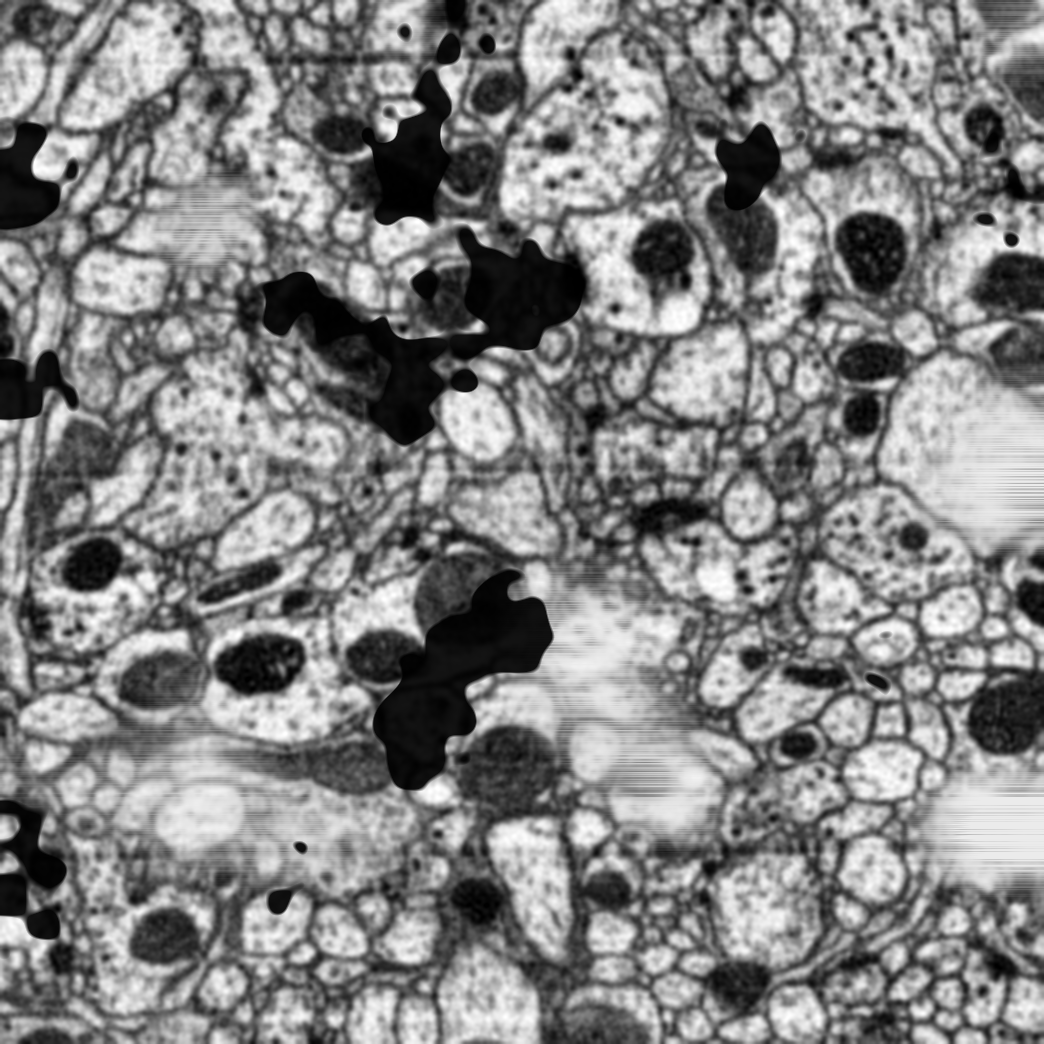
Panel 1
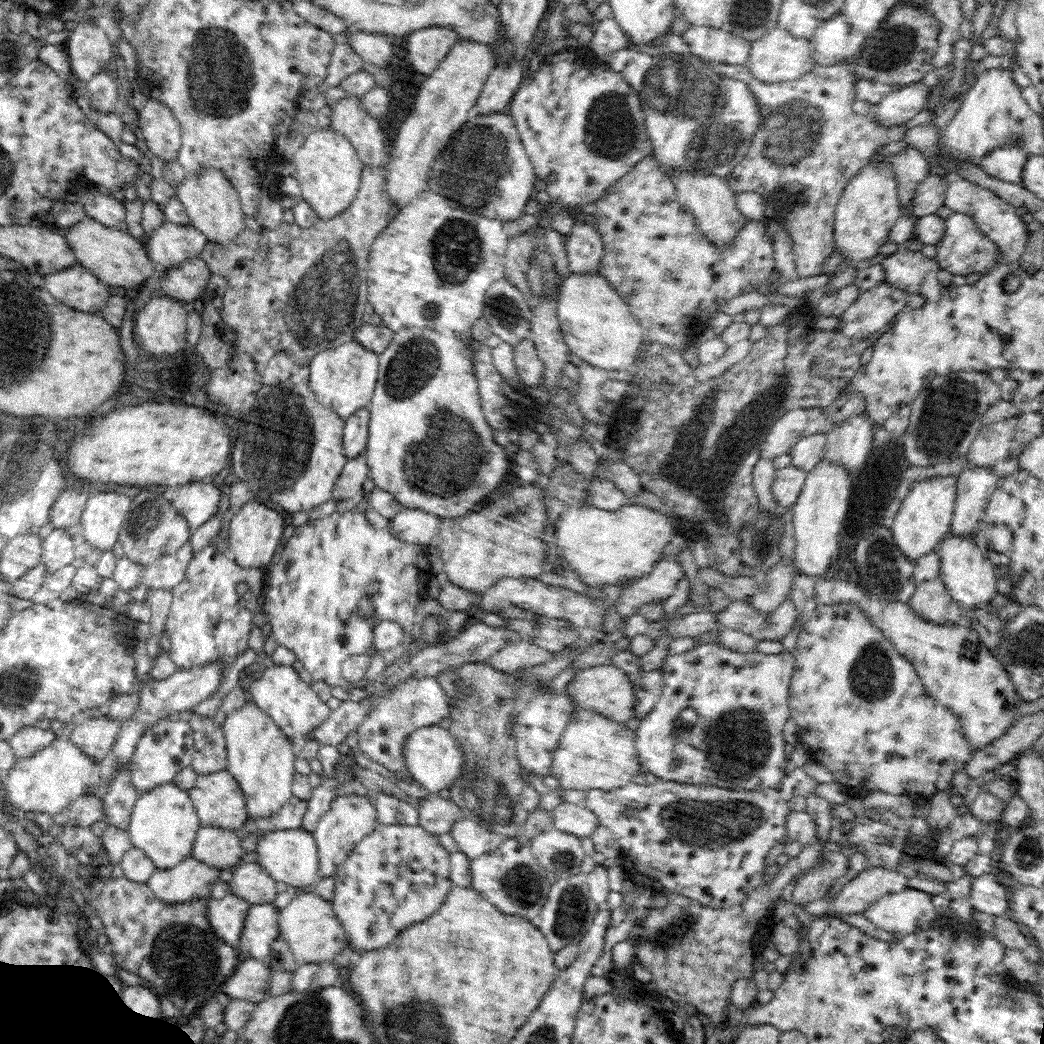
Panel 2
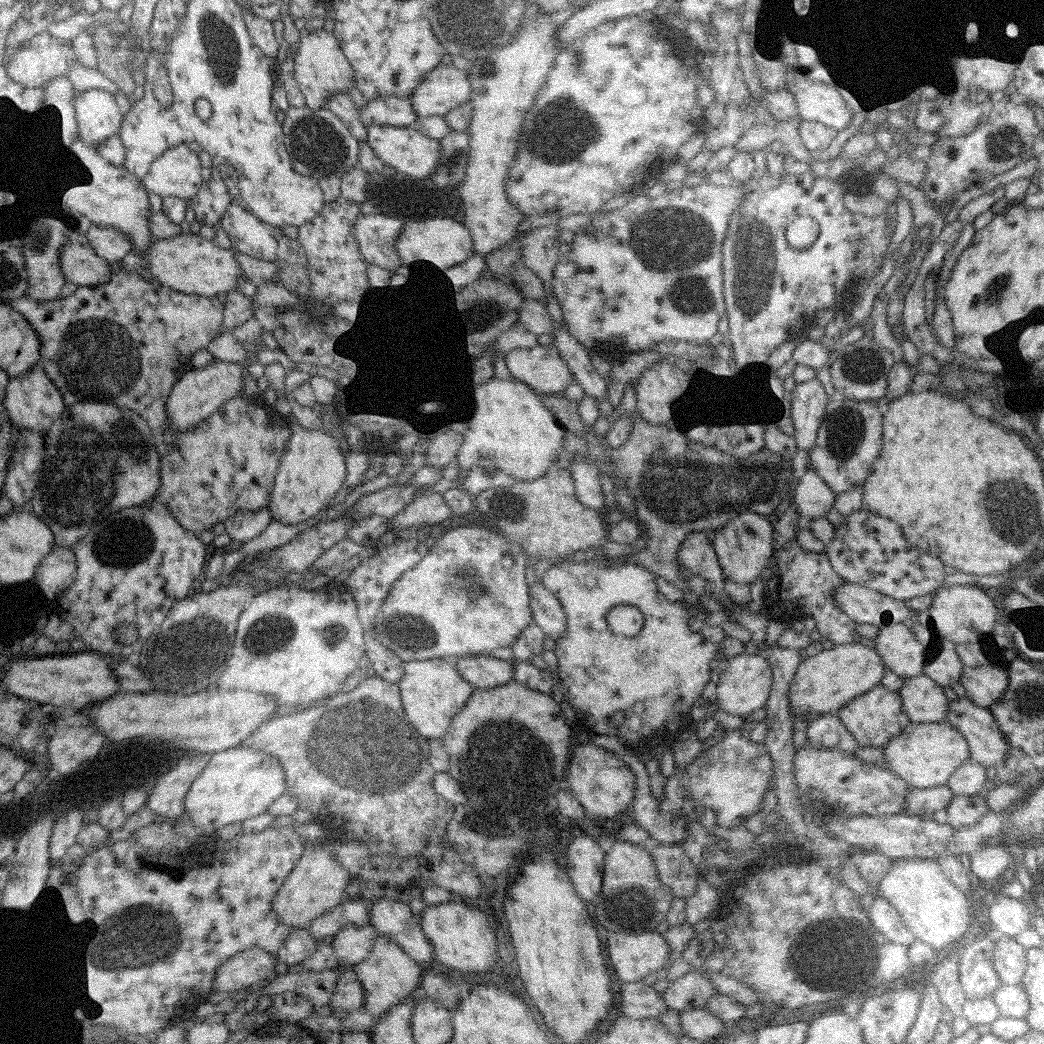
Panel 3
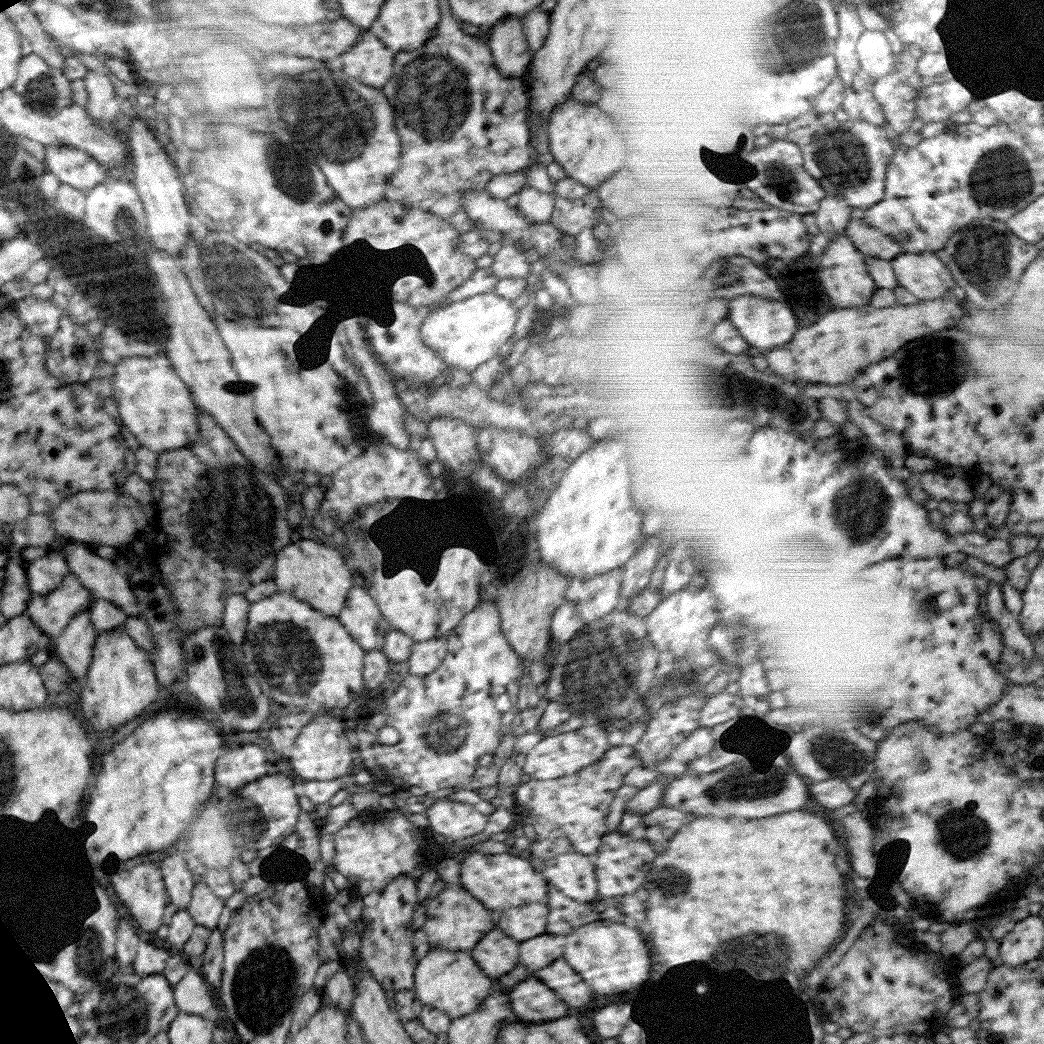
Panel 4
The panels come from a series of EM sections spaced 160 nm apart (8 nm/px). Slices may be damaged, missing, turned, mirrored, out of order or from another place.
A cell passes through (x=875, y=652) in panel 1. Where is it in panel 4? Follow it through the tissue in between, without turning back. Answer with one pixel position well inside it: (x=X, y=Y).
(x=524, y=922)

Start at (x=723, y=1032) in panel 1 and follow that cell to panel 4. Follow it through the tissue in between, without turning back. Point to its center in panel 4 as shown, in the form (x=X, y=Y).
(x=191, y=994)

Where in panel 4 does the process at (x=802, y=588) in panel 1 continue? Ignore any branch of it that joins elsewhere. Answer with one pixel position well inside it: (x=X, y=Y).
(x=570, y=872)

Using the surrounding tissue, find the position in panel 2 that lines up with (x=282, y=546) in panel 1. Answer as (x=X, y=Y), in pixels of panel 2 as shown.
(x=571, y=309)

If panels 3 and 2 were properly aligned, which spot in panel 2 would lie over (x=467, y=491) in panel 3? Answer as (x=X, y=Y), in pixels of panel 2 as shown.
(x=533, y=493)

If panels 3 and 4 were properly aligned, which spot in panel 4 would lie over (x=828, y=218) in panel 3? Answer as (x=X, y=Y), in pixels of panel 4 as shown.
(x=952, y=630)

